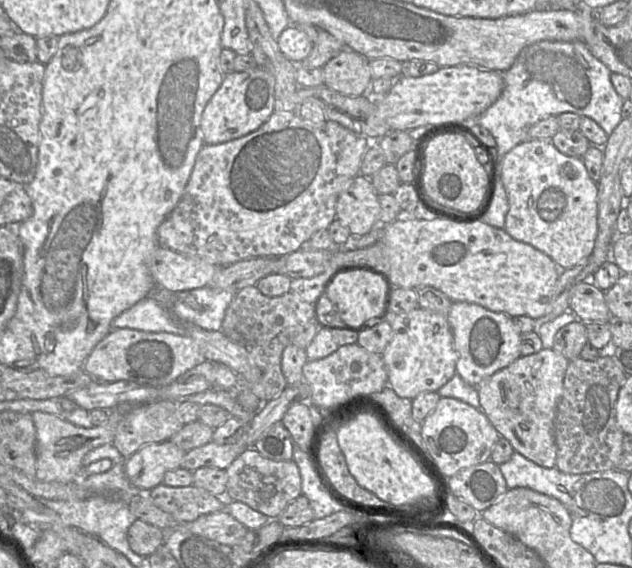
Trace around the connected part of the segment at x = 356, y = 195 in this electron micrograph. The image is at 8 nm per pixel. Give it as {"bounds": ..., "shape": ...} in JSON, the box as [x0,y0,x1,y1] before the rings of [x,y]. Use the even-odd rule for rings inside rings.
{"bounds":[336,174,379,237],"shape":[[[359,174],[352,184],[340,194],[336,205],[336,218],[349,229],[353,237],[366,235],[379,224],[378,192],[369,177]]]}

